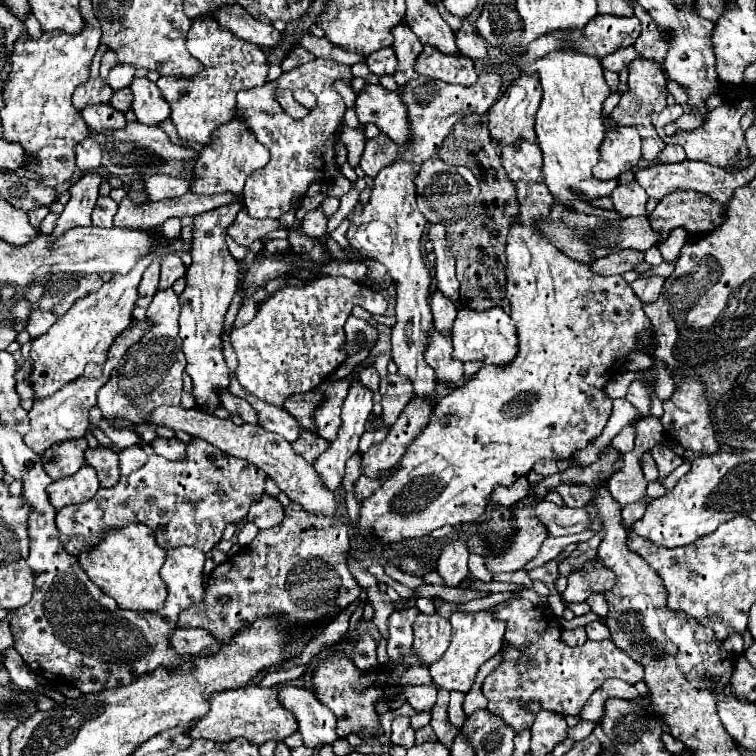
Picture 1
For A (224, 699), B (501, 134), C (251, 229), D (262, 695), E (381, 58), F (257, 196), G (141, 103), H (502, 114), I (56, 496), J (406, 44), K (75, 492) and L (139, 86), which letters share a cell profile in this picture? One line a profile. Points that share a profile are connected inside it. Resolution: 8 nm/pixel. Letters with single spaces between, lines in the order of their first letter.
A D
B H
C
E
F
G L
I K
J

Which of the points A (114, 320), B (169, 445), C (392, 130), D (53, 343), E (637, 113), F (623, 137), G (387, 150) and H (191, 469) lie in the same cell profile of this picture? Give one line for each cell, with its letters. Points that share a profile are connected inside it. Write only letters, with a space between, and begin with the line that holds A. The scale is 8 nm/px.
A D
B
C
E
F
G
H

